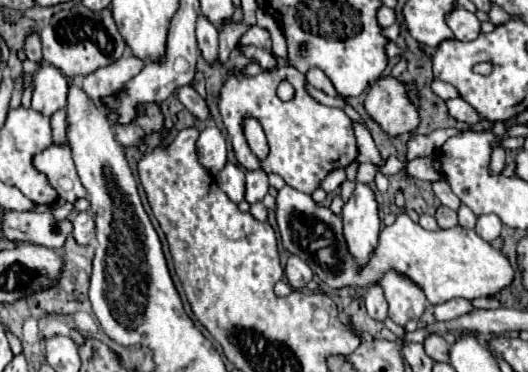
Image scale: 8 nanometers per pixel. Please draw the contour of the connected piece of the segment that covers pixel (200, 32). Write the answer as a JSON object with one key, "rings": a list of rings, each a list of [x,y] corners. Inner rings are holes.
{"rings":[[[199,16],[195,34],[197,34],[197,44],[201,50],[201,56],[205,58],[207,64],[215,64],[217,62],[217,50],[219,50],[217,26],[211,24],[209,20],[205,20],[205,16]]]}

